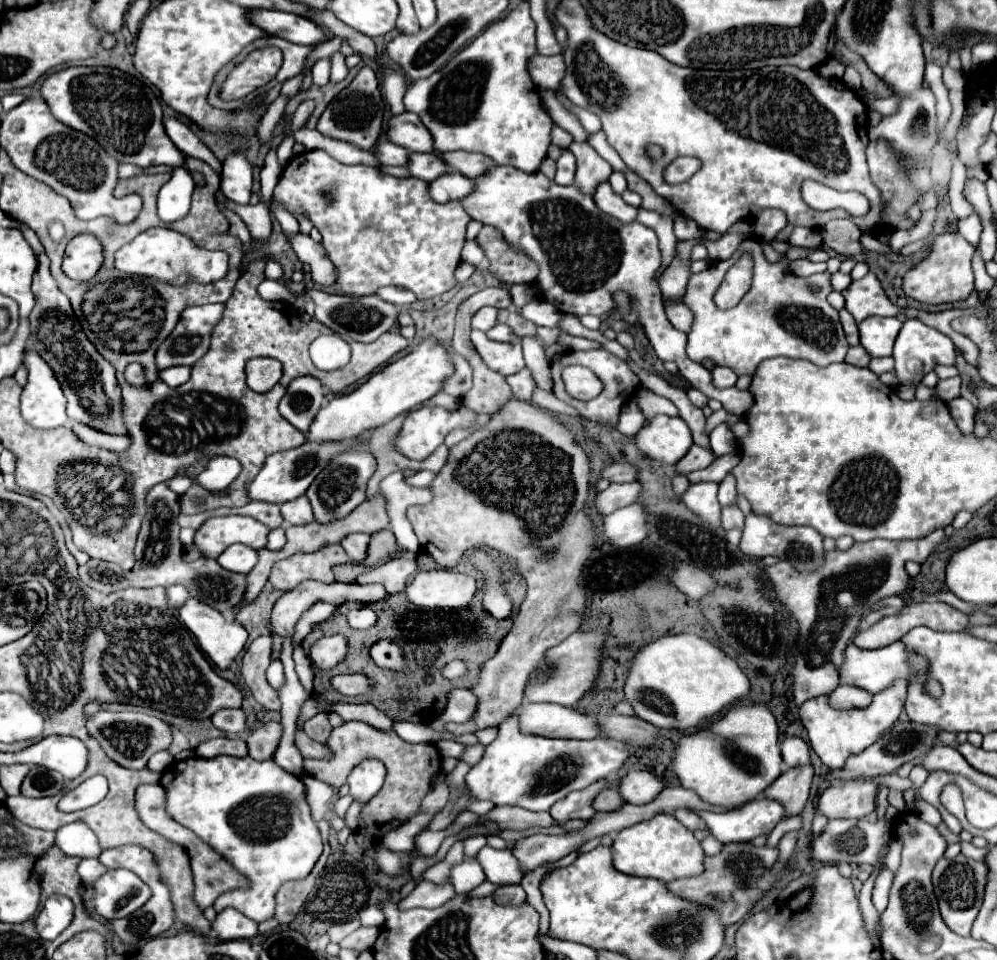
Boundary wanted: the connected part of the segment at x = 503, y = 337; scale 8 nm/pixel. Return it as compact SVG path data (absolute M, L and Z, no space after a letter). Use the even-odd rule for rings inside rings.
M497 323L493 329L489 329L487 331L487 337L489 339L493 339L493 341L519 341L519 337L513 333L513 329L509 329L507 325L503 325L503 323Z

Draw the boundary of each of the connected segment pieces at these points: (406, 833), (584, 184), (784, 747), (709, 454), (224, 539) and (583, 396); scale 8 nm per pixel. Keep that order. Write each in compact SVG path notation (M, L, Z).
M426 813L418 814L403 825L385 834L379 843L394 852L410 852L414 848L415 836L426 828L432 819L432 815Z
M571 143L569 151L577 159L577 173L573 185L583 195L595 195L597 185L609 181L609 175L613 173L611 165L589 145L589 143Z
M787 737L781 743L781 757L787 763L787 767L799 767L799 765L811 763L809 745L801 737Z
M693 445L693 447L687 451L687 455L685 455L681 461L677 461L677 463L673 465L673 471L675 471L677 475L689 475L691 471L709 467L709 465L713 463L713 459L715 459L713 451Z
M225 515L209 517L195 535L195 545L205 553L205 557L217 559L229 545L243 543L255 549L265 547L269 527L257 523L245 515Z
M581 365L565 367L563 369L563 383L565 383L567 393L575 399L581 399L581 401L589 401L603 391L601 379L591 369L581 367Z

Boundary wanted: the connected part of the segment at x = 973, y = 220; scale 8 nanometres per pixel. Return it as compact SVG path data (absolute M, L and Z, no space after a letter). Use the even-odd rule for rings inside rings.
M971 215L971 217L965 217L959 221L959 233L971 243L977 247L977 241L979 241L979 235L981 235L981 221L977 215Z

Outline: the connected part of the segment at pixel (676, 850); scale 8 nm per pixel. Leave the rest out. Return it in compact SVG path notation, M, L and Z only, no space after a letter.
M659 813L649 821L635 823L619 831L613 839L613 865L617 871L635 877L655 877L665 883L699 875L703 871L703 849L689 829L685 829L673 815Z

